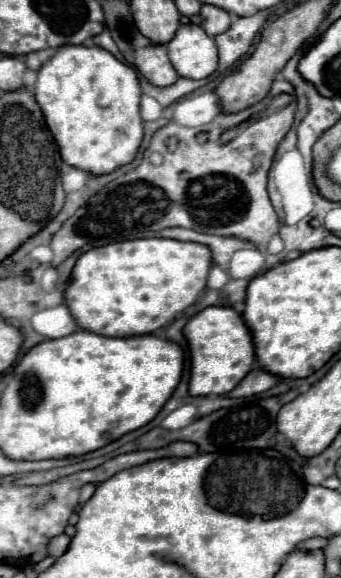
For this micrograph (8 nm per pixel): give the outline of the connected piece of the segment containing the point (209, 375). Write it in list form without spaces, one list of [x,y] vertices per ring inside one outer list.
[[[206,307],[186,323],[184,335],[190,345],[190,395],[194,397],[230,393],[250,373],[256,361],[252,333],[234,307]]]

